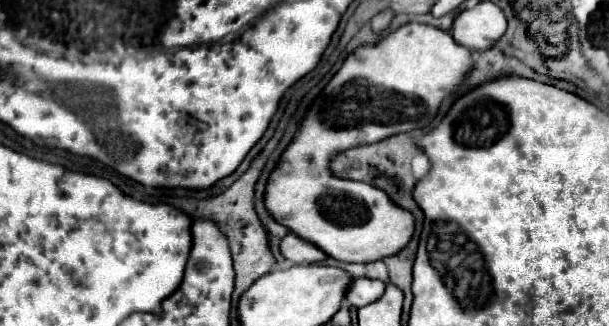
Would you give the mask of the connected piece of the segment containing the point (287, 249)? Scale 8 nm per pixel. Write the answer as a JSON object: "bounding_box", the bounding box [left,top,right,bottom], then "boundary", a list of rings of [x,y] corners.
{"bounding_box":[279,234,327,264],"boundary":[[[287,234],[281,240],[279,250],[293,264],[313,264],[313,262],[327,260],[327,256],[323,256],[323,252],[319,252],[319,248],[315,248],[313,244],[305,244],[305,240],[299,240],[295,234]]]}

